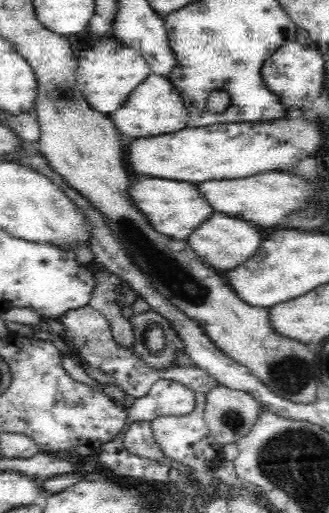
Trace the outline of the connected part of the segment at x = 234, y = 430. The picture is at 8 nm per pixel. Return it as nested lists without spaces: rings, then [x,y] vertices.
[[[222,386],[208,396],[203,419],[212,436],[224,446],[246,439],[262,411],[263,406],[251,394]]]

